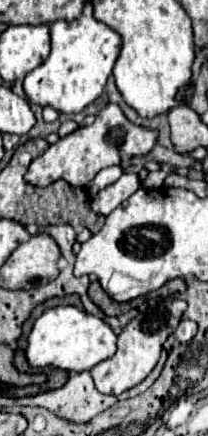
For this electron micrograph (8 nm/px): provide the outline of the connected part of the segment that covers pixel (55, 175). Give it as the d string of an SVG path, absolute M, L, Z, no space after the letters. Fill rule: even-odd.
M105 105L93 125L79 127L71 135L49 145L49 149L29 165L25 181L35 187L47 187L49 183L65 179L73 187L85 187L101 169L147 155L157 145L157 137L157 131L129 123L119 105Z

